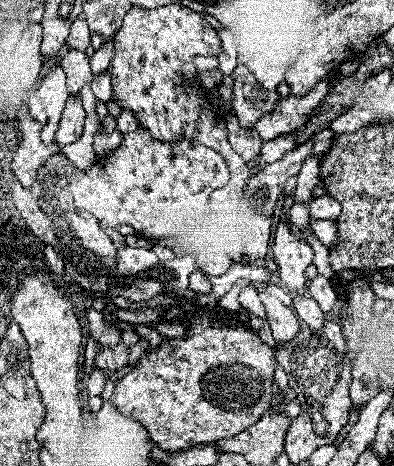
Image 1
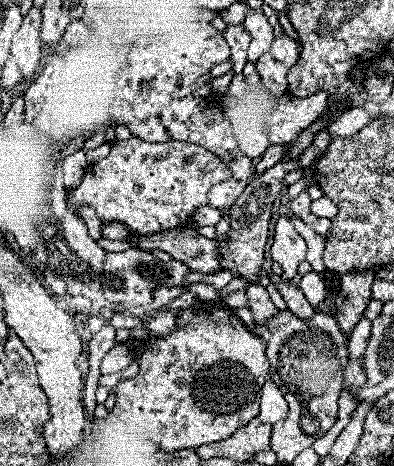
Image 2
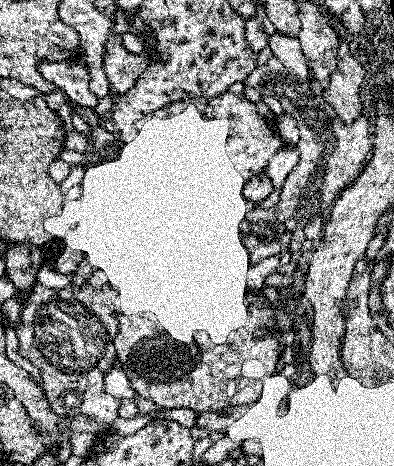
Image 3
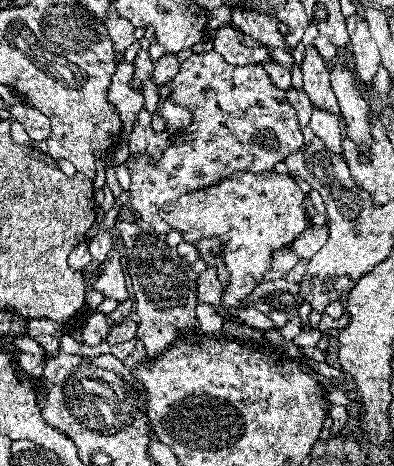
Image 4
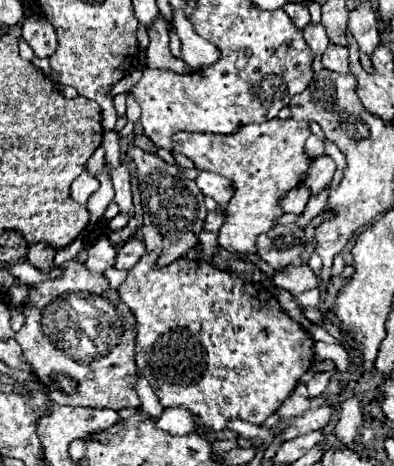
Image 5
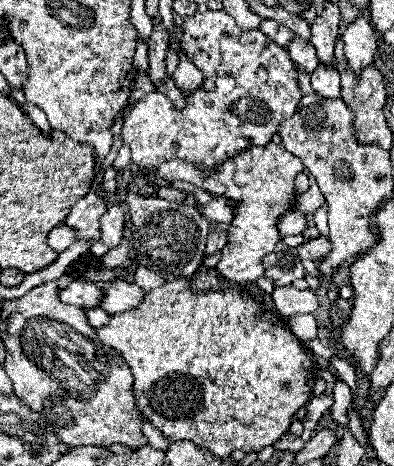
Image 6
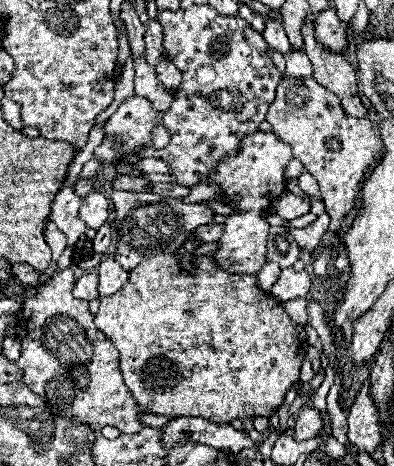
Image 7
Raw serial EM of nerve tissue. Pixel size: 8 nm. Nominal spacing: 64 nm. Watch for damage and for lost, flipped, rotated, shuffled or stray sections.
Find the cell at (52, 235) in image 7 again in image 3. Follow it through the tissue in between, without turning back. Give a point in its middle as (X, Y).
(60, 169)

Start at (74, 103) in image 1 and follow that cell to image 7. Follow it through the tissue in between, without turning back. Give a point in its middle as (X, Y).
(298, 63)

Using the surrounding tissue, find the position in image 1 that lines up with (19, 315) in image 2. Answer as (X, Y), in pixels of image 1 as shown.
(20, 299)

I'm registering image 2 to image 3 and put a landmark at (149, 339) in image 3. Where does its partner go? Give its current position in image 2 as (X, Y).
(238, 367)

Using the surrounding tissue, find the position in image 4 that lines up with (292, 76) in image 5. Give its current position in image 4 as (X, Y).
(283, 134)

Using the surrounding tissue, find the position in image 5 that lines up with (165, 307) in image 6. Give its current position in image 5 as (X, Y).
(168, 264)

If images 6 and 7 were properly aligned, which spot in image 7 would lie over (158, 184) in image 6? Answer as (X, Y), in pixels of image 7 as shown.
(142, 177)

